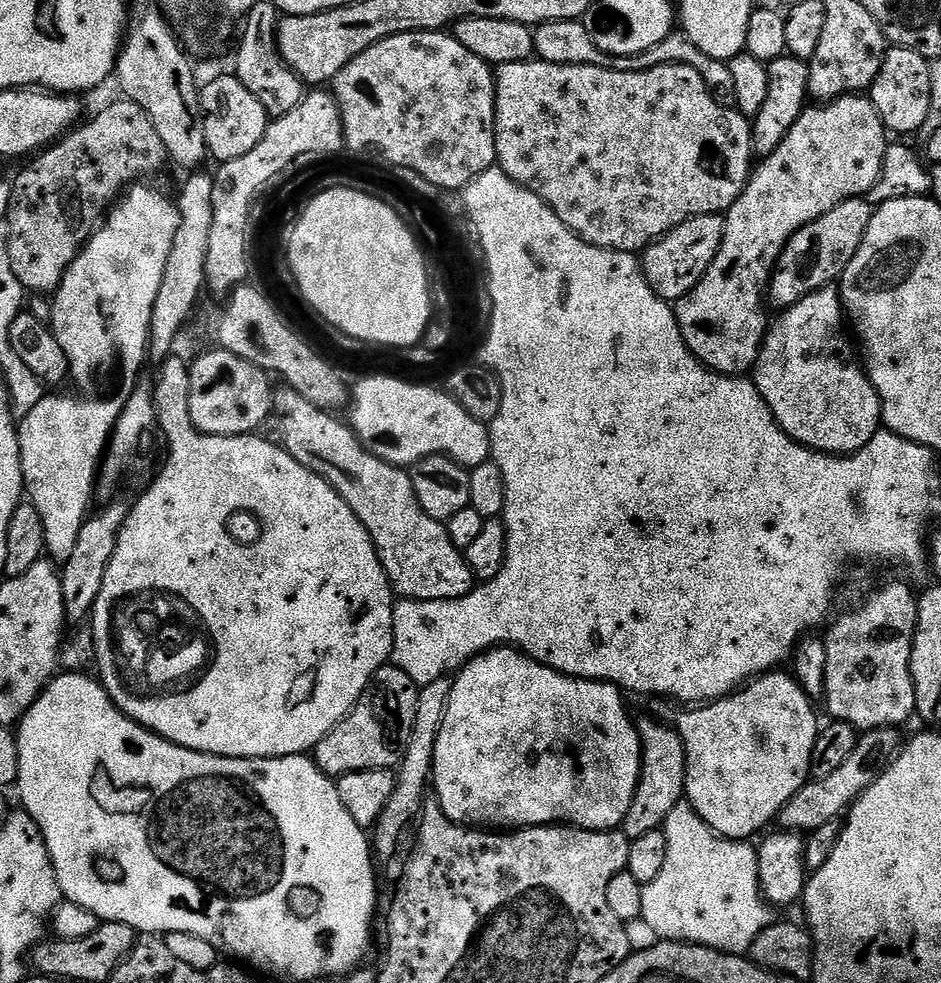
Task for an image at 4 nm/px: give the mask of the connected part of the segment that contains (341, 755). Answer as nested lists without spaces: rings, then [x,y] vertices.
[[[395,666],[379,668],[374,680],[359,704],[316,743],[314,759],[327,776],[339,778],[367,768],[395,769],[404,758],[418,706],[418,686],[410,674]]]

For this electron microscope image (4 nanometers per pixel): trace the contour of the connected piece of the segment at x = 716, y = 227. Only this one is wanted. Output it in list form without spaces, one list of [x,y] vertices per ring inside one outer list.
[[[695,216],[682,226],[670,230],[654,243],[649,244],[642,253],[642,267],[644,277],[650,282],[650,286],[658,295],[669,302],[675,302],[690,294],[694,286],[706,274],[710,262],[718,254],[724,237],[724,216]]]

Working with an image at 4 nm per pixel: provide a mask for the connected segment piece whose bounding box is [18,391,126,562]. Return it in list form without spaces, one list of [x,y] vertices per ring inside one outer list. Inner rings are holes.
[[[123,391],[121,393],[114,393],[109,400],[95,400],[92,396],[52,396],[52,394],[45,394],[38,402],[38,406],[34,406],[34,410],[30,410],[30,414],[26,414],[19,421],[20,461],[22,462],[22,474],[24,475],[26,496],[33,506],[36,507],[40,517],[42,517],[44,551],[53,561],[63,562],[70,558],[70,554],[74,554],[74,545],[78,542],[78,534],[82,530],[84,521],[87,520],[90,515],[88,503],[91,502],[92,496],[94,500],[94,489],[98,484],[98,465],[101,463],[105,448],[108,447],[108,437],[112,435],[112,427],[116,425],[116,419],[122,414],[125,399],[126,396]]]

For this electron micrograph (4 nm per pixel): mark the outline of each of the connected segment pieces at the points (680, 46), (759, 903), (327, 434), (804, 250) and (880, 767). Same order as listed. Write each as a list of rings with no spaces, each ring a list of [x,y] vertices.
[[[579,20],[537,24],[532,37],[536,47],[535,55],[551,64],[598,66],[599,68],[618,70],[619,72],[641,72],[659,64],[685,64],[694,70],[698,70],[698,74],[702,74],[702,78],[706,82],[714,102],[718,102],[718,106],[723,108],[736,107],[734,77],[730,75],[727,63],[723,60],[710,58],[710,54],[702,54],[702,50],[698,50],[698,46],[694,46],[694,42],[690,42],[690,38],[683,31],[673,31],[671,36],[662,38],[662,42],[658,42],[658,46],[650,46],[650,50],[633,56],[611,56],[602,50],[598,50],[598,46],[594,46],[594,38],[590,38],[586,26]]]
[[[681,802],[670,810],[662,829],[666,834],[666,862],[654,882],[644,885],[642,894],[642,917],[664,942],[697,944],[703,948],[713,948],[715,952],[744,954],[752,943],[774,922],[773,905],[764,899],[758,878],[758,858],[756,848],[743,840],[728,840],[718,835],[701,818],[692,805]]]
[[[280,386],[272,393],[272,410],[283,427],[283,448],[302,466],[306,466],[314,474],[318,474],[344,499],[346,506],[354,510],[354,514],[366,526],[370,538],[376,547],[378,558],[388,575],[388,583],[393,593],[405,600],[453,600],[462,598],[474,587],[474,577],[470,566],[464,561],[464,553],[450,542],[447,527],[441,521],[430,518],[426,510],[418,502],[414,494],[411,475],[403,467],[388,464],[364,447],[355,432],[347,423],[332,416],[331,411],[314,406],[314,402],[306,402],[302,394],[287,386]]]
[[[855,196],[822,214],[822,218],[798,229],[782,250],[772,271],[772,280],[766,293],[771,307],[776,307],[776,310],[789,308],[810,294],[835,285],[844,275],[846,266],[850,266],[854,254],[858,254],[858,246],[862,246],[862,238],[866,234],[866,226],[870,226],[873,211],[869,200]]]
[[[875,728],[863,733],[857,739],[854,751],[848,755],[846,762],[842,762],[842,766],[838,766],[838,770],[833,770],[826,778],[809,779],[808,783],[802,786],[802,790],[798,790],[798,794],[794,794],[794,798],[786,802],[778,817],[779,827],[785,832],[807,834],[826,826],[826,822],[840,820],[856,803],[856,799],[899,756],[902,747],[900,734],[900,728]]]

